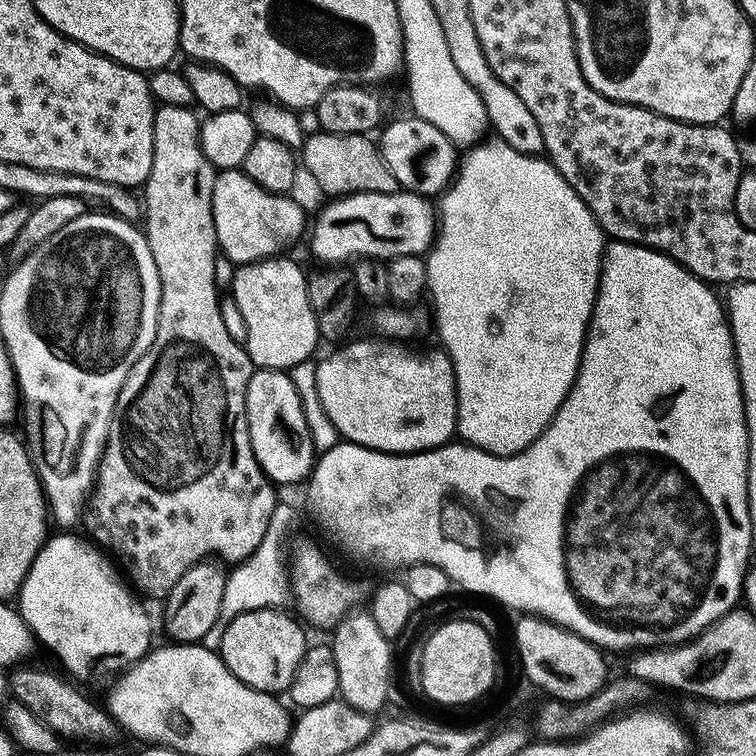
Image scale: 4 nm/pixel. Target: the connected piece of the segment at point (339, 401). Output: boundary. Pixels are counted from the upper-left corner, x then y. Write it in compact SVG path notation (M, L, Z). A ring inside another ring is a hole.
M353 339L317 363L318 398L330 422L347 443L375 452L411 454L444 447L457 435L460 415L451 356L443 350L415 352L400 342L371 339Z

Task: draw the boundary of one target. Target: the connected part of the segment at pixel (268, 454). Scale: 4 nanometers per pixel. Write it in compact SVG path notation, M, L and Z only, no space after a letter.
M284 370L253 371L246 406L250 442L254 446L254 454L264 473L277 486L300 483L303 485L311 477L318 453L312 440L310 426L307 425L302 398L295 388L291 375Z

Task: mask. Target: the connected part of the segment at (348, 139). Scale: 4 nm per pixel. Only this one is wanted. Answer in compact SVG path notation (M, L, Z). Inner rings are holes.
M321 131L316 136L305 139L302 164L303 167L304 164L308 167L308 172L316 179L318 187L326 187L328 180L336 184L331 194L336 198L343 198L357 192L394 194L398 190L394 174L390 174L384 161L384 153L380 151L377 141L368 136L339 136Z

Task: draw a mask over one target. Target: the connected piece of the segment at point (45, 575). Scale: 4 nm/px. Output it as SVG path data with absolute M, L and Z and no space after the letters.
M76 534L60 535L64 536L53 535L38 554L20 588L18 611L28 623L33 637L39 643L41 640L60 659L61 666L73 676L68 675L73 681L96 684L107 676L119 677L152 651L152 620L121 569L91 539L83 535L72 536Z

